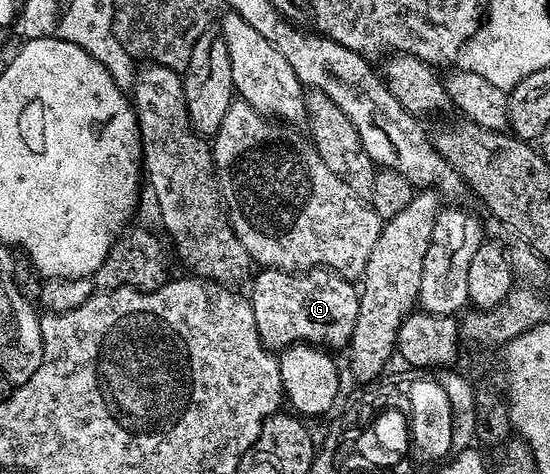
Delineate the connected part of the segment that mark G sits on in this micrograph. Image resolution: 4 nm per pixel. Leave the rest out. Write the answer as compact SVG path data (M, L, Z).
M263 268L258 272L260 274L256 276L255 283L251 286L249 301L253 308L257 332L268 350L282 352L295 343L310 343L311 346L318 348L346 347L350 343L359 311L359 290L352 279L343 278L337 272L322 268L302 272Z

